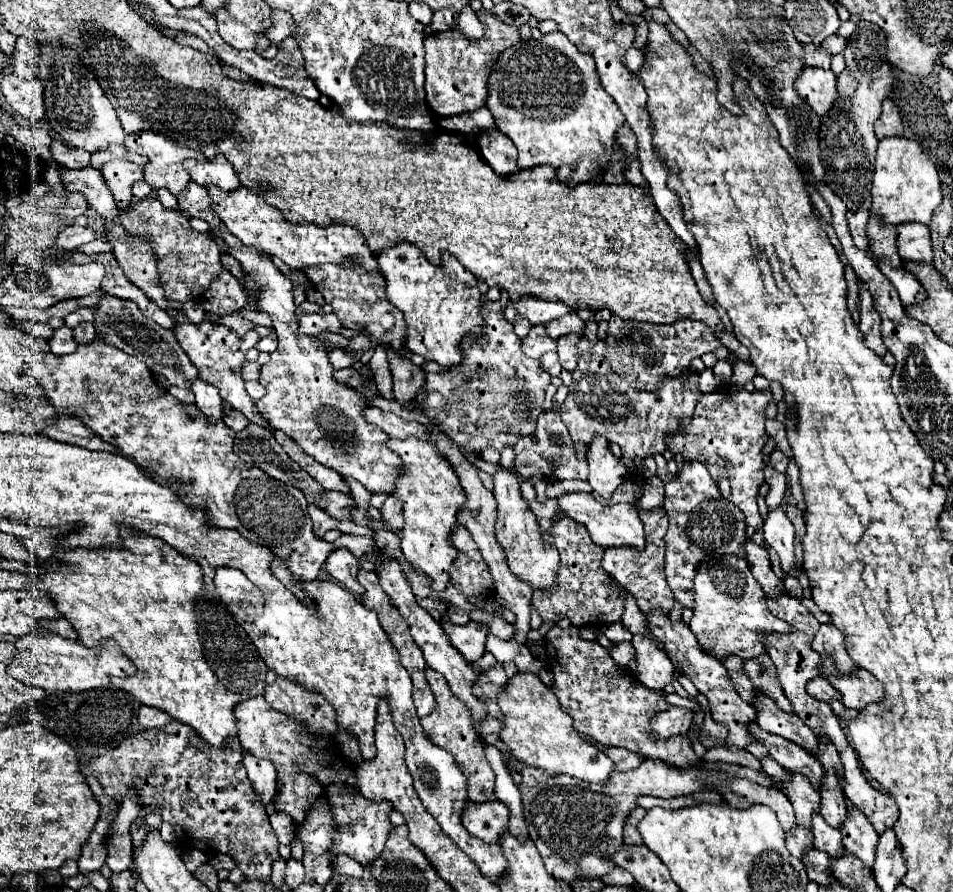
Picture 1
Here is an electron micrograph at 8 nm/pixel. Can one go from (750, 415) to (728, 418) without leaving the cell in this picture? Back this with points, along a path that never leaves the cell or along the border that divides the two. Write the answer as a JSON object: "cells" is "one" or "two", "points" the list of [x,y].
{"cells":"one","points":[[743,418]]}

